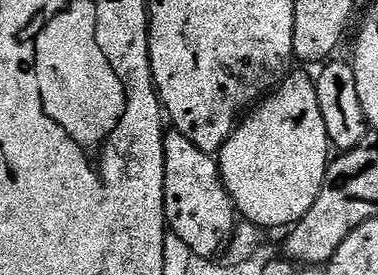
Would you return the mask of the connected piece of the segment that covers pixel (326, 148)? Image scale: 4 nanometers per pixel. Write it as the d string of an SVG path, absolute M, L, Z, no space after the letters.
M292 71L283 78L278 89L268 93L236 124L231 138L219 150L217 160L219 173L235 204L236 214L244 222L274 231L298 225L309 207L317 203L332 153L333 146L325 131L325 119L321 116L321 103L317 103L315 81L307 73Z

